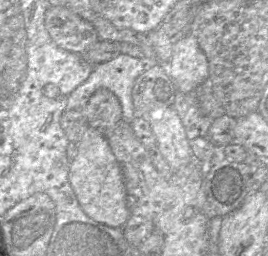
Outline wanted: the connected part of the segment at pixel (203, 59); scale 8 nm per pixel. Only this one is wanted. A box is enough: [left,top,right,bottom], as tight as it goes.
[170,33,209,94]

